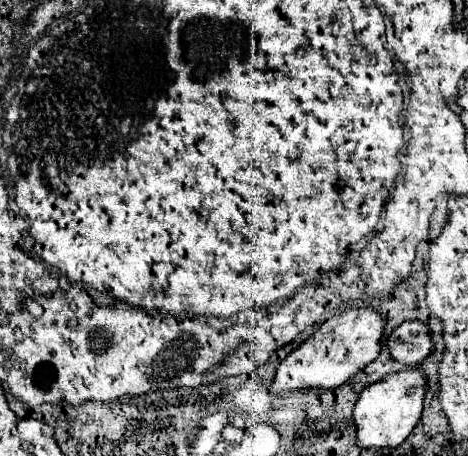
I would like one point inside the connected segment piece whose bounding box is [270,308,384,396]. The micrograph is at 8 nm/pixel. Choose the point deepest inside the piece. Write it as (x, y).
(343, 345)

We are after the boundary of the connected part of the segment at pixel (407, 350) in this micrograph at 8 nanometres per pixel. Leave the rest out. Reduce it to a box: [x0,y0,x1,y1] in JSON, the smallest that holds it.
[388,322,432,366]

